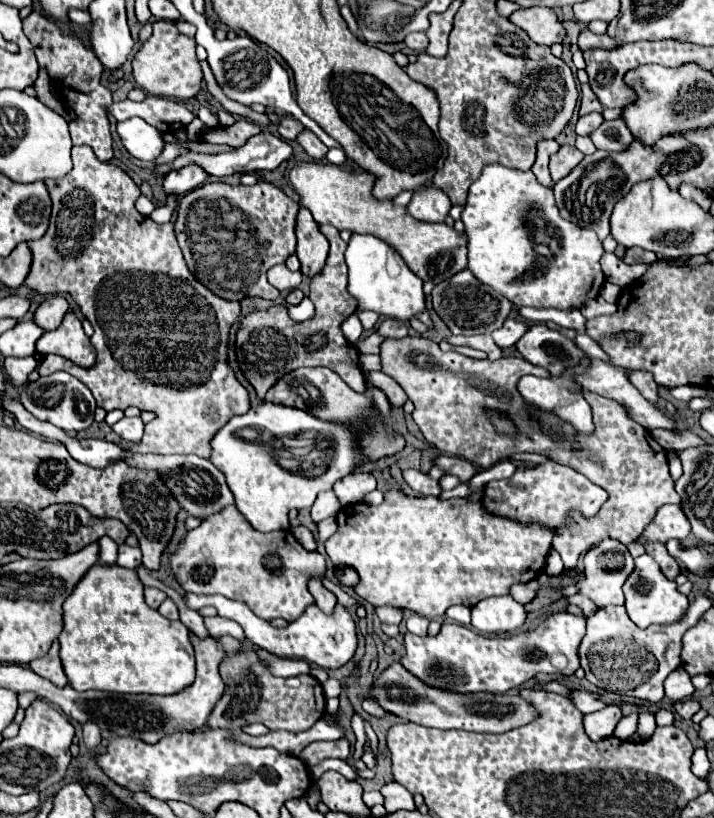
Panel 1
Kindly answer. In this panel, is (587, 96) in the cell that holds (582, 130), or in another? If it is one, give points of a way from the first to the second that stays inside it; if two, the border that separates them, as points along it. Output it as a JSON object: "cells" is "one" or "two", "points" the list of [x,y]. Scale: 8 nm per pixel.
{"cells":"two","points":[[581,116],[586,116],[591,112],[601,113]]}

